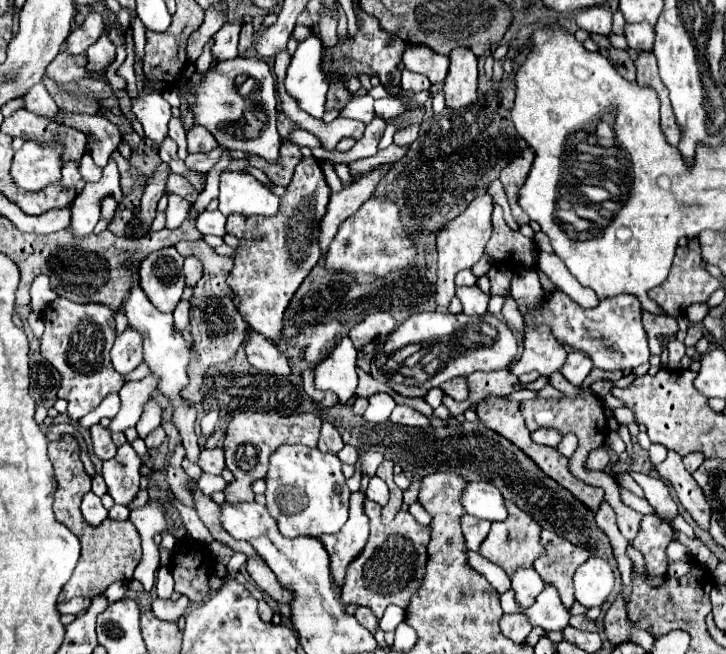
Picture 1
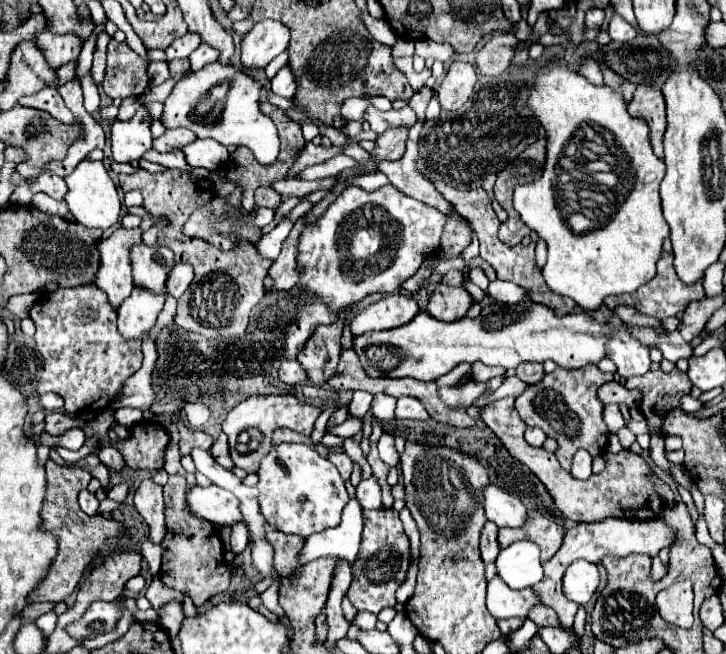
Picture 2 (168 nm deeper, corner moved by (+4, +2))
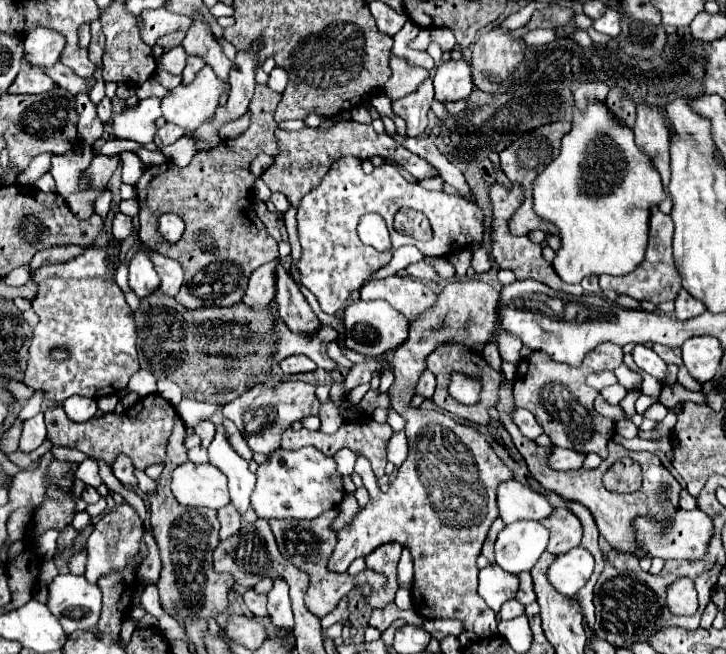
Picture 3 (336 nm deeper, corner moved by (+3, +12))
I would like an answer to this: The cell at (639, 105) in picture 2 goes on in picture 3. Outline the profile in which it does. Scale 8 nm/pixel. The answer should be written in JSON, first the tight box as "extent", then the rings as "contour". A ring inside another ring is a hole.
{"extent":[635,102,671,186],"contour":[[[645,102],[637,104],[637,122],[635,122],[635,142],[651,158],[655,168],[663,178],[663,186],[669,186],[671,168],[669,168],[669,136],[665,124],[661,124],[661,114],[655,106]]]}

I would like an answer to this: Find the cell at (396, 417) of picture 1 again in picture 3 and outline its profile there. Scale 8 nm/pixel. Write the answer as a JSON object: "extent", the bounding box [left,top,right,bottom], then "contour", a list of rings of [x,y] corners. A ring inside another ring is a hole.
{"extent":[415,370,435,400],"contour":[[[425,370],[425,372],[421,374],[421,378],[419,378],[419,384],[417,384],[417,390],[415,390],[415,392],[417,392],[419,396],[425,396],[427,400],[431,400],[433,390],[435,390],[435,376],[433,376],[433,372]]]}

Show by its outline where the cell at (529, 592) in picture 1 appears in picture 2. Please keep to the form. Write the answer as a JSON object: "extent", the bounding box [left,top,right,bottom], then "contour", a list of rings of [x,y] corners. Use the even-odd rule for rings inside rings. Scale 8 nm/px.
{"extent":[496,540,542,590],"contour":[[[520,540],[500,550],[496,558],[498,576],[514,590],[532,588],[542,580],[540,550],[534,542]]]}

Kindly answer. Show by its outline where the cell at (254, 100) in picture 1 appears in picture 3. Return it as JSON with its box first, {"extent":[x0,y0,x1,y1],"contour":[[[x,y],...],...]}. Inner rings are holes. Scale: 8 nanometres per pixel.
{"extent":[163,66,229,130],"contour":[[[205,66],[197,74],[197,80],[193,80],[193,84],[181,84],[163,98],[163,118],[185,130],[199,128],[205,120],[209,120],[209,116],[213,116],[217,100],[221,98],[221,94],[227,94],[227,90],[229,84],[221,84],[211,68]]]}

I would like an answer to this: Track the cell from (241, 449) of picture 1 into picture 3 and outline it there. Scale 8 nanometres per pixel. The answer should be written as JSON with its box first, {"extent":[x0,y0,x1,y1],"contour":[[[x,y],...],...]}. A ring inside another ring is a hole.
{"extent":[223,382,319,454],"contour":[[[267,382],[249,388],[245,394],[227,402],[223,406],[225,418],[233,420],[239,432],[245,436],[253,452],[271,454],[281,448],[281,434],[291,428],[293,422],[319,412],[319,400],[315,396],[315,386],[305,382]]]}

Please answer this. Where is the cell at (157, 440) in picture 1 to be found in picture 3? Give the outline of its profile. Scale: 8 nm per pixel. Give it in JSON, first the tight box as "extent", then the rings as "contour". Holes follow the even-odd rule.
{"extent":[45,394,175,470],"contour":[[[149,394],[141,398],[137,404],[133,404],[123,414],[101,414],[93,416],[87,422],[73,422],[67,418],[61,406],[51,408],[45,412],[45,424],[47,424],[47,438],[53,446],[65,446],[65,448],[77,448],[85,452],[89,458],[101,458],[107,464],[113,464],[113,460],[119,454],[127,454],[135,468],[145,470],[151,464],[165,460],[165,444],[169,440],[169,432],[173,428],[173,416],[175,408],[159,394]]]}

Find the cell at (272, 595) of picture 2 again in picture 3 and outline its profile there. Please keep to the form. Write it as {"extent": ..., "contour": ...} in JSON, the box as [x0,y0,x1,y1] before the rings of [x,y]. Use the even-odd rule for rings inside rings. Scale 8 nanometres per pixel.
{"extent":[267,580,293,632],"contour":[[[273,580],[275,586],[269,592],[269,602],[267,602],[267,614],[273,626],[291,632],[293,630],[293,612],[291,612],[291,602],[289,602],[289,588],[285,588],[285,582]]]}

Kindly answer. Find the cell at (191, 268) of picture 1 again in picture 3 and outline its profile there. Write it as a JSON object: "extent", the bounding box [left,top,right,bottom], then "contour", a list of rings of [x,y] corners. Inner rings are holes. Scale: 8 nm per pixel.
{"extent":[153,254,183,296],"contour":[[[153,254],[153,264],[155,264],[155,272],[159,274],[161,280],[161,290],[167,296],[175,296],[183,284],[183,268],[181,264],[177,264],[171,258],[165,258],[161,254]]]}

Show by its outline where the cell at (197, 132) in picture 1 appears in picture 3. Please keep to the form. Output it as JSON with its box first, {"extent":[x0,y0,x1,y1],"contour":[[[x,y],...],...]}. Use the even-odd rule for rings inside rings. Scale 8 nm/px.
{"extent":[153,124,185,148],"contour":[[[165,124],[165,126],[161,126],[161,128],[155,132],[153,144],[155,144],[157,148],[165,148],[165,146],[177,142],[183,134],[185,134],[183,128],[177,128],[175,124]]]}

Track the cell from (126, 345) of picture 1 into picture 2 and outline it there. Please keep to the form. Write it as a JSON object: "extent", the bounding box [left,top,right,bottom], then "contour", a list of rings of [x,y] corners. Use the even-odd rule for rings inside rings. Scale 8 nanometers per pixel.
{"extent":[118,288,164,342],"contour":[[[134,288],[118,310],[118,332],[122,334],[122,338],[126,342],[140,340],[142,334],[154,326],[162,306],[164,298],[144,294],[144,290]]]}

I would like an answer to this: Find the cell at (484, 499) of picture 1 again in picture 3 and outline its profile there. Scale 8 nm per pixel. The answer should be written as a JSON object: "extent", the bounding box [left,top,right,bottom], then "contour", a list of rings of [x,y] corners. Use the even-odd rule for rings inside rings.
{"extent":[497,480,553,524],"contour":[[[509,480],[499,486],[497,506],[499,506],[499,516],[503,518],[505,524],[517,520],[541,522],[549,518],[553,512],[551,502],[543,494],[523,486],[517,480]]]}

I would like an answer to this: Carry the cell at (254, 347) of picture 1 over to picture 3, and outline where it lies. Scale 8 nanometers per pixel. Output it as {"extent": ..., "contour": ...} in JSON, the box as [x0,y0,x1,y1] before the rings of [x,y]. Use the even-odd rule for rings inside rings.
{"extent":[281,356,317,374],"contour":[[[289,356],[281,362],[281,370],[285,374],[297,374],[297,372],[313,372],[317,368],[317,364],[313,364],[313,360],[309,360],[307,356]]]}

